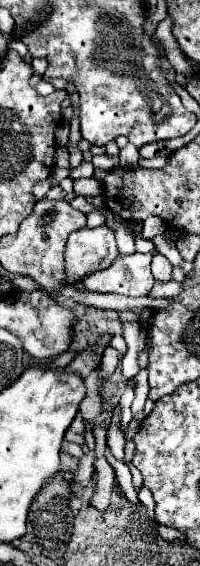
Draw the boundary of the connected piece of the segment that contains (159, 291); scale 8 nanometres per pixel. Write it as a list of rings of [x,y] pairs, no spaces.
[[[171,280],[169,282],[155,281],[149,295],[154,298],[176,297],[183,289],[182,283]]]

